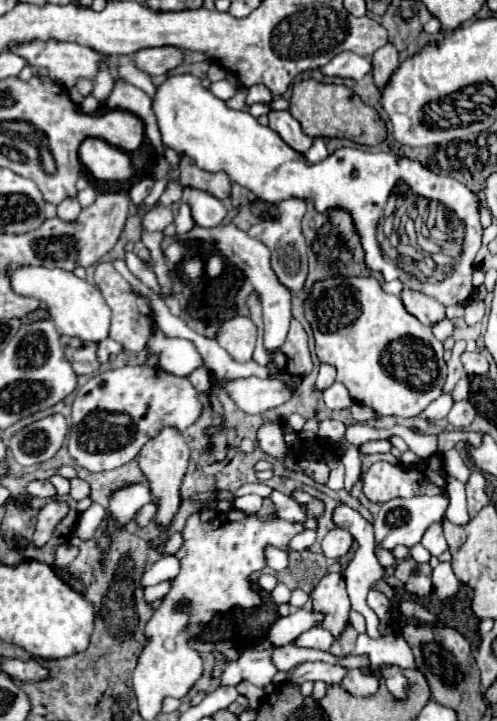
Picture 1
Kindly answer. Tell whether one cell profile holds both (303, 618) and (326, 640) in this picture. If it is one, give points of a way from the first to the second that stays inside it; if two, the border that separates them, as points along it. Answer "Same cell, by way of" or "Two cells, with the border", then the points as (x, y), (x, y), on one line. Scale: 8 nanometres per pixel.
Two cells, with the border (293, 643), (298, 637), (300, 637), (300, 635), (302, 635), (302, 633), (305, 633), (306, 631), (313, 629), (314, 627), (320, 626)

